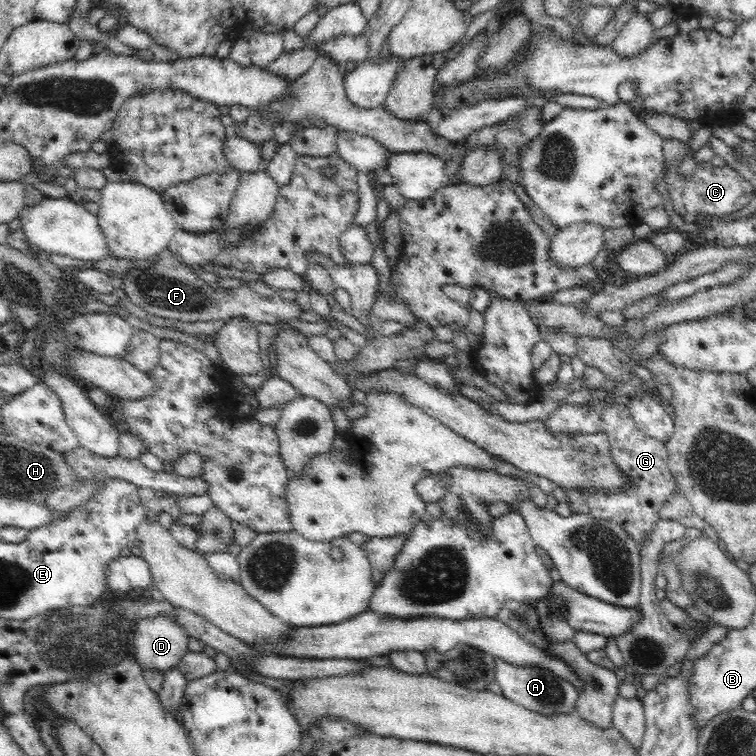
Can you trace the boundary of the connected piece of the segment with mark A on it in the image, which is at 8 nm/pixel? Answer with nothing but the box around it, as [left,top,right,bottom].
[494,658,578,716]

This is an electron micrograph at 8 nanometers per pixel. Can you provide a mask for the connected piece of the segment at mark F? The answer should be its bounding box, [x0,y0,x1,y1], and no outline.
[122,248,302,324]

